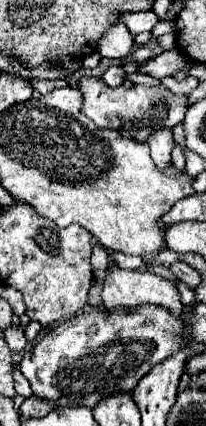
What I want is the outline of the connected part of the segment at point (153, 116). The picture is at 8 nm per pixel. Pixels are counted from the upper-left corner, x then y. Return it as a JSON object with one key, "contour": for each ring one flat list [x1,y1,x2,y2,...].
{"contour":[[80,77,78,89,84,97,80,111,96,123,96,127,102,129,114,129,122,137,128,139,138,139,138,143,146,143,150,131,158,131,158,127,176,127,182,123,186,115,186,97,184,95,174,95,170,89,164,85,158,87,144,87,144,85,134,85,132,89,126,87,104,87,100,77]]}

